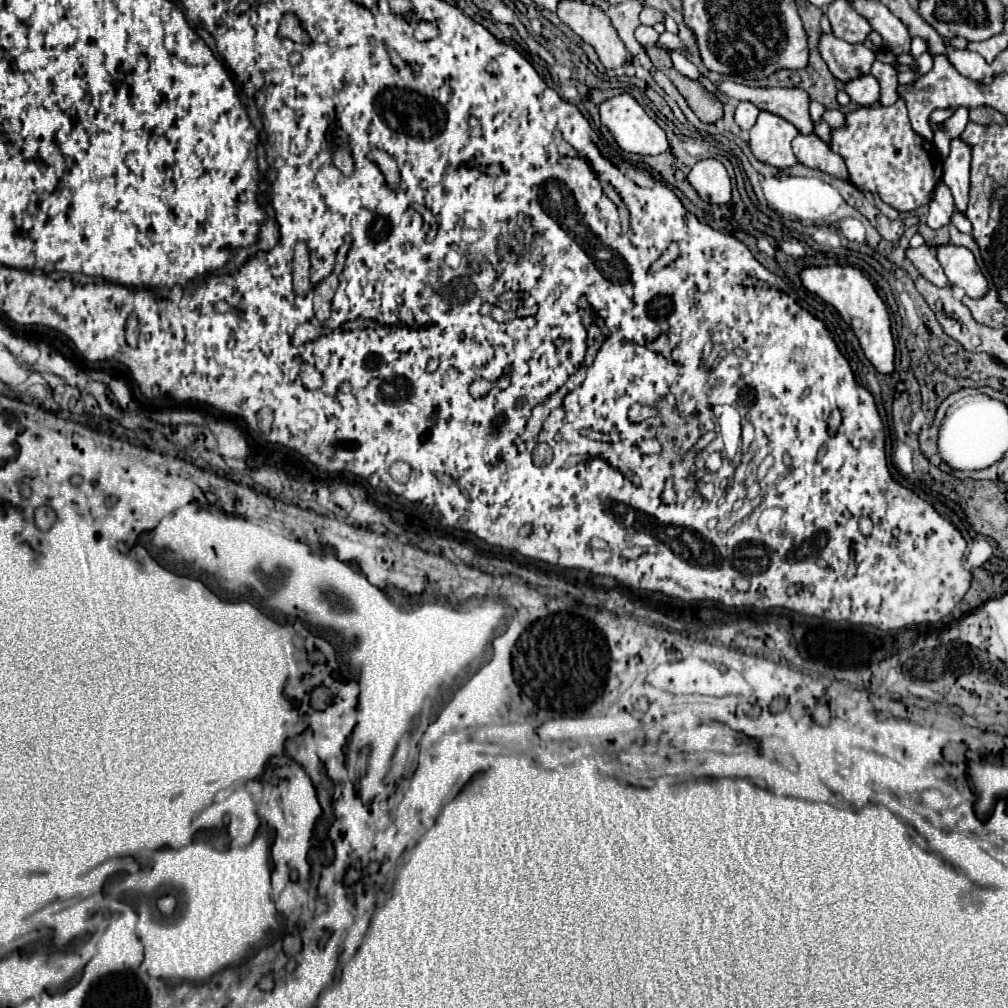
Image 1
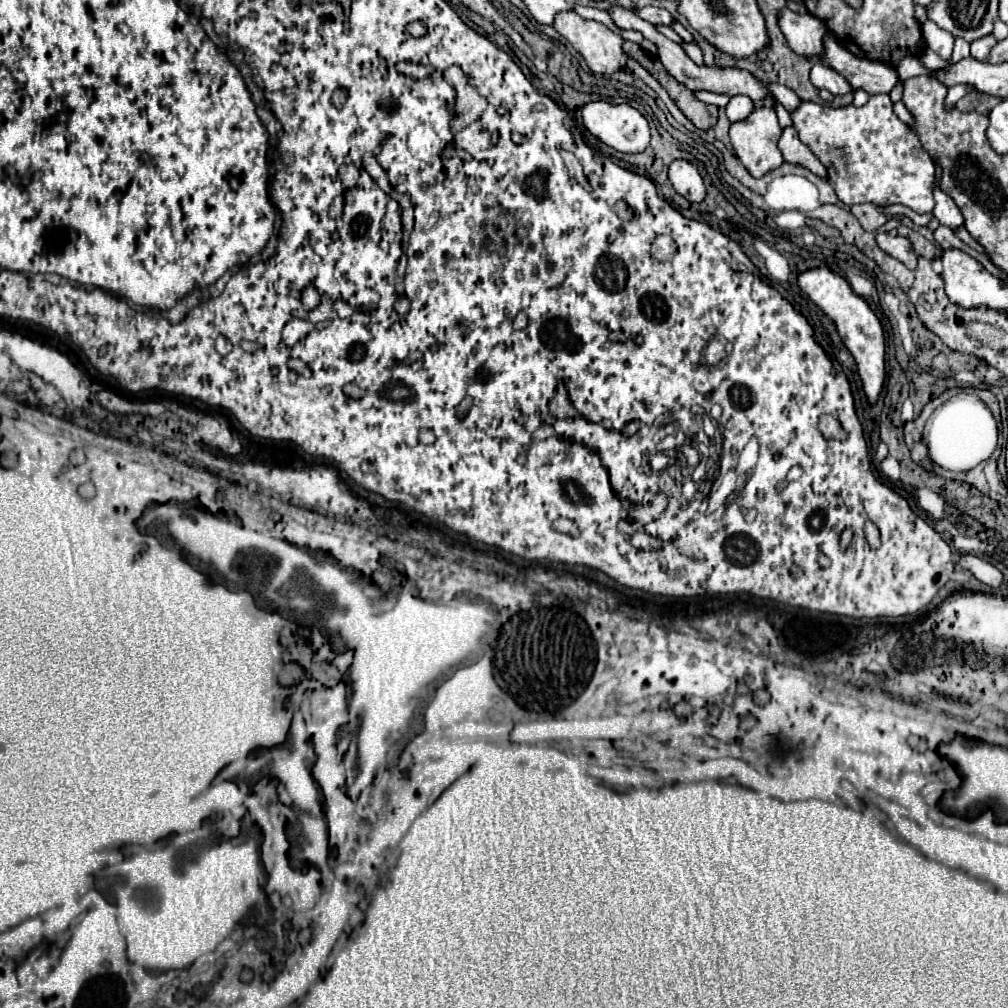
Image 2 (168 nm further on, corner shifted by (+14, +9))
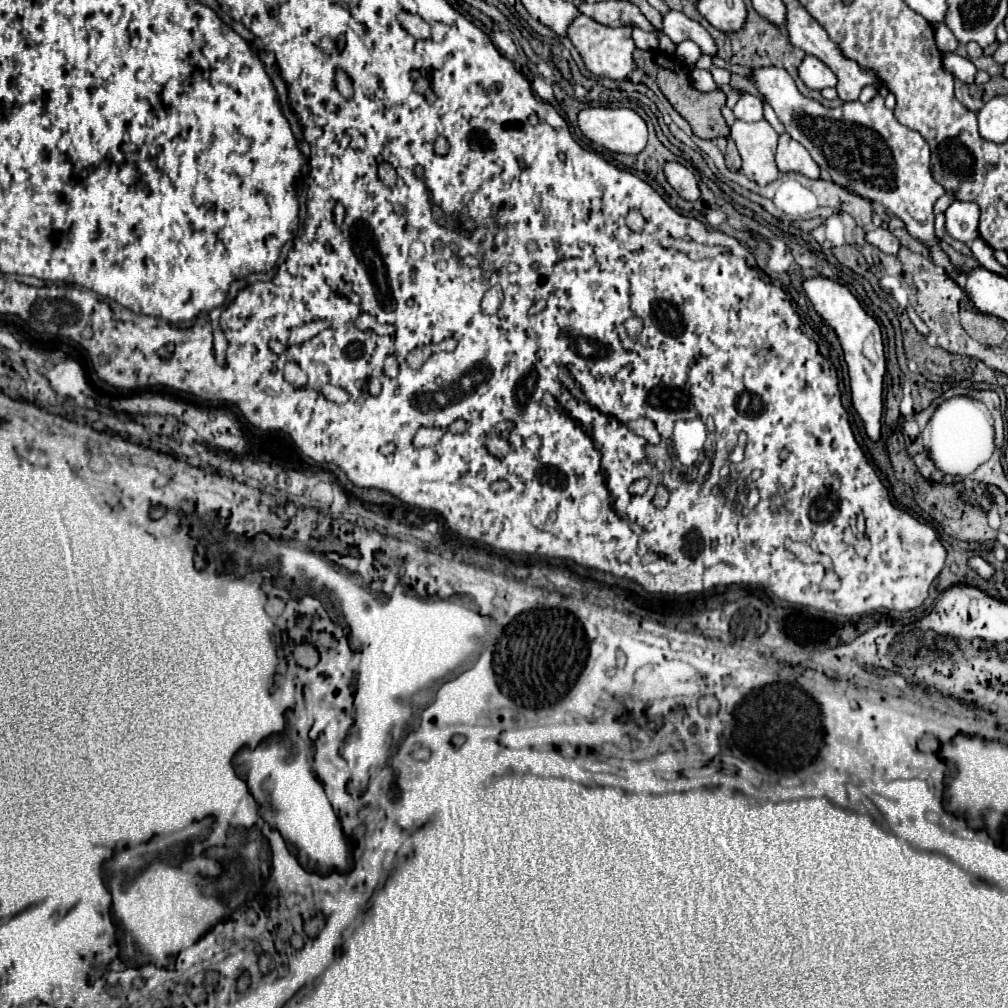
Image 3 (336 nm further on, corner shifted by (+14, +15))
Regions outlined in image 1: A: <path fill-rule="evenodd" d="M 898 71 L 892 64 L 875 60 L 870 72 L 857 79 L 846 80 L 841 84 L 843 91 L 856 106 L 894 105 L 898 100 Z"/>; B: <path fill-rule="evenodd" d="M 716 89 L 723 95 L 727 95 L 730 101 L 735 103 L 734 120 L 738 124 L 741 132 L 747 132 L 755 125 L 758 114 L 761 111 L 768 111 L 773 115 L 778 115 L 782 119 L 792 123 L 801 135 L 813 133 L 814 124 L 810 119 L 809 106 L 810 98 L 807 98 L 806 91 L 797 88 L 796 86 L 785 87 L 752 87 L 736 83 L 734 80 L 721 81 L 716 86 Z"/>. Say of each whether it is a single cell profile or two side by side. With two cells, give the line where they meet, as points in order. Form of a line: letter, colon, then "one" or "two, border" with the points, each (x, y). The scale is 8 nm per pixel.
A: two, border (869, 72), (879, 84), (879, 103)
B: two, border (735, 103), (742, 100), (751, 102), (760, 112)

